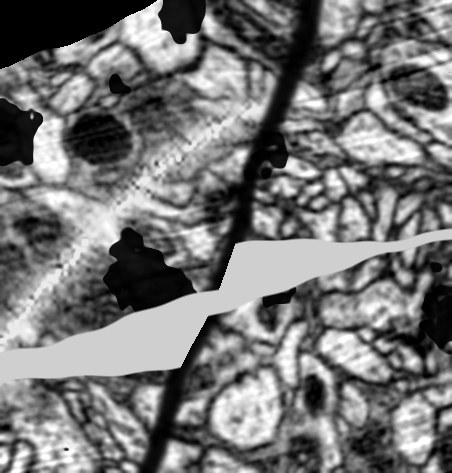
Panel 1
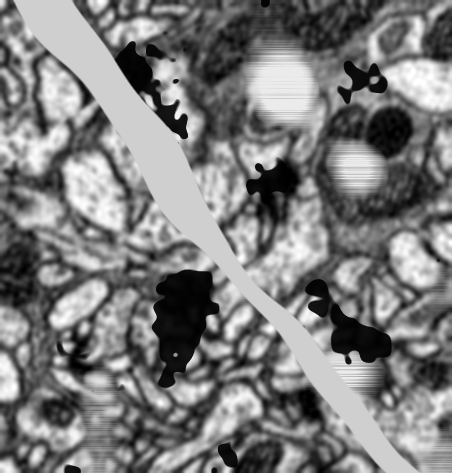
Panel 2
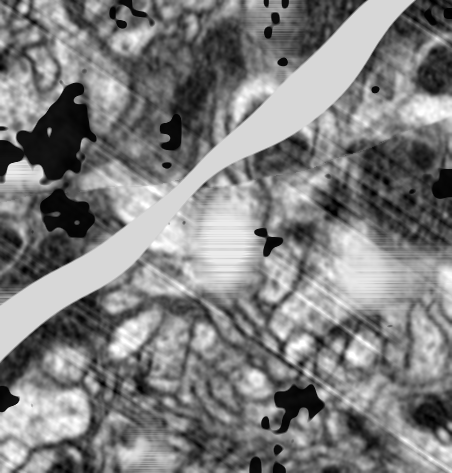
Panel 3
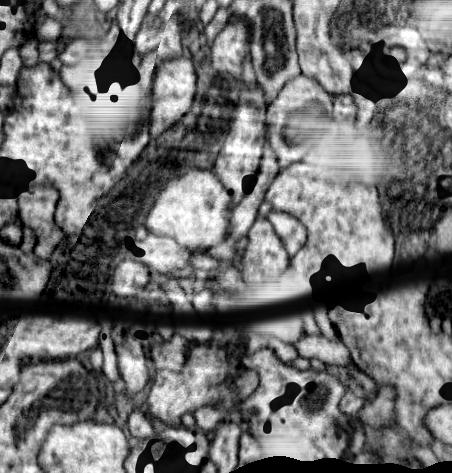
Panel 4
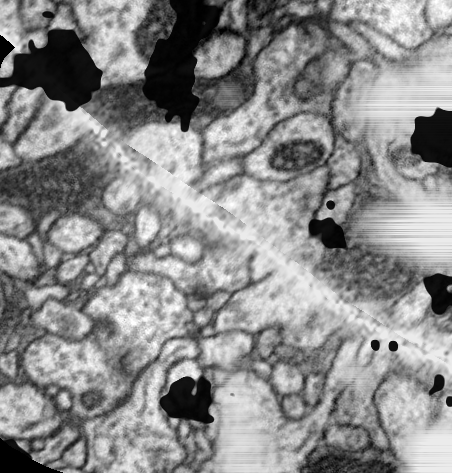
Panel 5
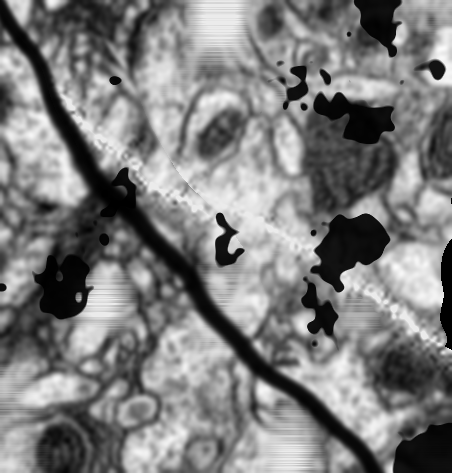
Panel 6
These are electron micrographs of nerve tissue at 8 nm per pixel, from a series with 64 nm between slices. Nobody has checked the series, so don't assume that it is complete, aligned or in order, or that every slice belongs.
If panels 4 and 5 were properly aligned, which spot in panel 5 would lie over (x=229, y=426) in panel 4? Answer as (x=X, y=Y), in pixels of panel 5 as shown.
(x=78, y=422)

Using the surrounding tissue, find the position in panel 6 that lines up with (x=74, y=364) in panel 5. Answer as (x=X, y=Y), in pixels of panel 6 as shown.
(x=165, y=440)

